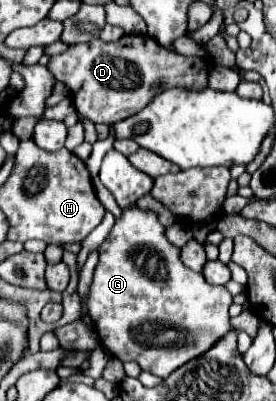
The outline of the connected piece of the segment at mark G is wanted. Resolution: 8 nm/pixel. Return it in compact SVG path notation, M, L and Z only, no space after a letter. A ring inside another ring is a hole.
M136 205L134 209L122 211L122 217L98 251L100 261L88 301L90 317L104 349L120 361L138 363L142 371L160 379L166 379L178 365L206 353L224 335L234 331L228 315L228 307L232 305L228 289L210 285L202 273L186 269L178 257L180 249L166 241L164 229L152 211L140 211ZM150 323L180 327L184 335L176 345L144 345L138 341L138 333L140 327Z

